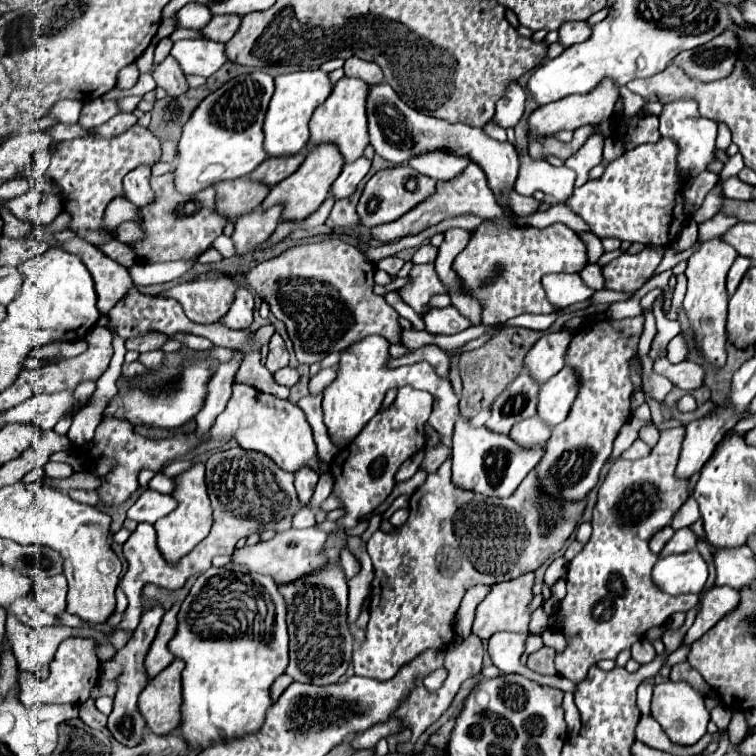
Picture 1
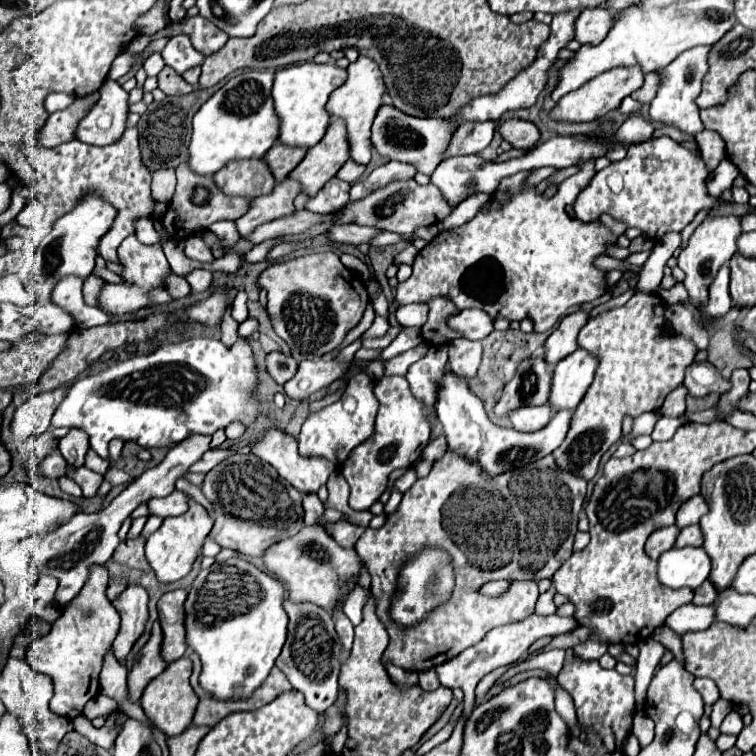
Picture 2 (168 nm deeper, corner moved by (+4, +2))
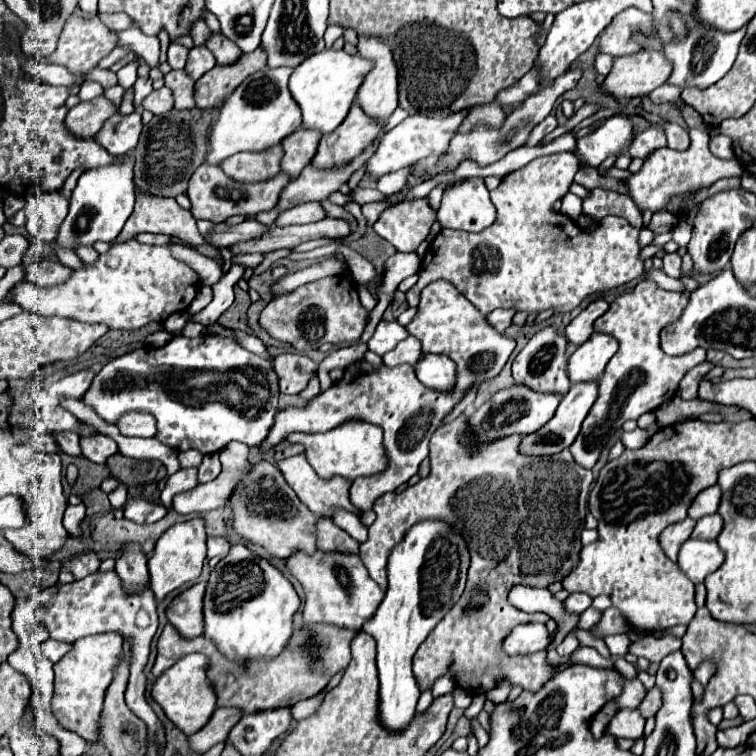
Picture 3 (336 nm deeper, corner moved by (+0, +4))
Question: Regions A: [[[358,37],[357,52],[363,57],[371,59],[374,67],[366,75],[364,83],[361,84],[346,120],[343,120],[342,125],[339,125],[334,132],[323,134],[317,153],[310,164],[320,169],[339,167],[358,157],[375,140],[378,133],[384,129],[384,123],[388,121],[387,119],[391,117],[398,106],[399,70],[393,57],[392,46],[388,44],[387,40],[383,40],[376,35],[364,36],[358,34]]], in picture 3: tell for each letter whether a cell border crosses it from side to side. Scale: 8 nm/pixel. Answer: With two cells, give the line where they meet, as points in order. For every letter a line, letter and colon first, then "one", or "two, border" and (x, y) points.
A: two, border (354, 103), (356, 102), (367, 114), (384, 122)

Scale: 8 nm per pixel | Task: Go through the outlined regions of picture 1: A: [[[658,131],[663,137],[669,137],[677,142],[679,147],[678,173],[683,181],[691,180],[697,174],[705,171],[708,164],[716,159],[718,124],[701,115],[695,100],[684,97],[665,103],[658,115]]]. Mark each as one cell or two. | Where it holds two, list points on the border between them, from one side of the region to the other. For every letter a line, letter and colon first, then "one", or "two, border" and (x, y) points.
A: one

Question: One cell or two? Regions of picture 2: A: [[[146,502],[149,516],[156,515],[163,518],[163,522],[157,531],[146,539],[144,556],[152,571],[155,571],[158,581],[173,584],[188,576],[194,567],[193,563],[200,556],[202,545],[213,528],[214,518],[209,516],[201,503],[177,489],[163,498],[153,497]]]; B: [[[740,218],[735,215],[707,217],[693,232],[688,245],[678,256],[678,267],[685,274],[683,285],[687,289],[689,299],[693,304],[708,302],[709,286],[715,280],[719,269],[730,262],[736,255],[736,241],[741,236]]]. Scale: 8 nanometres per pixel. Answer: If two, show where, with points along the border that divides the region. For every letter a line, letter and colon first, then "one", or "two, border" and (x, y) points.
A: two, border (188, 497), (186, 510), (180, 514), (163, 518)
B: one

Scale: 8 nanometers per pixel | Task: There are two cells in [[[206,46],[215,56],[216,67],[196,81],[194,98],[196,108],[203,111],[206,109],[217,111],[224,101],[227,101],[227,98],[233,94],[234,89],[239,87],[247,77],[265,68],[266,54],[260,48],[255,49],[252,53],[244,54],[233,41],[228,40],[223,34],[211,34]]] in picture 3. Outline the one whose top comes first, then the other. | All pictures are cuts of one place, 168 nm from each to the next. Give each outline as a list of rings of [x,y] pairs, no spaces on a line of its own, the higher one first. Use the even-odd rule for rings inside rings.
[[[211,34],[206,46],[215,56],[216,65],[219,66],[231,65],[244,54],[233,41],[228,40],[223,34]]]
[[[260,49],[243,54],[237,62],[228,66],[216,65],[196,81],[194,98],[196,108],[205,111],[218,110],[247,77],[266,66],[266,54]]]

